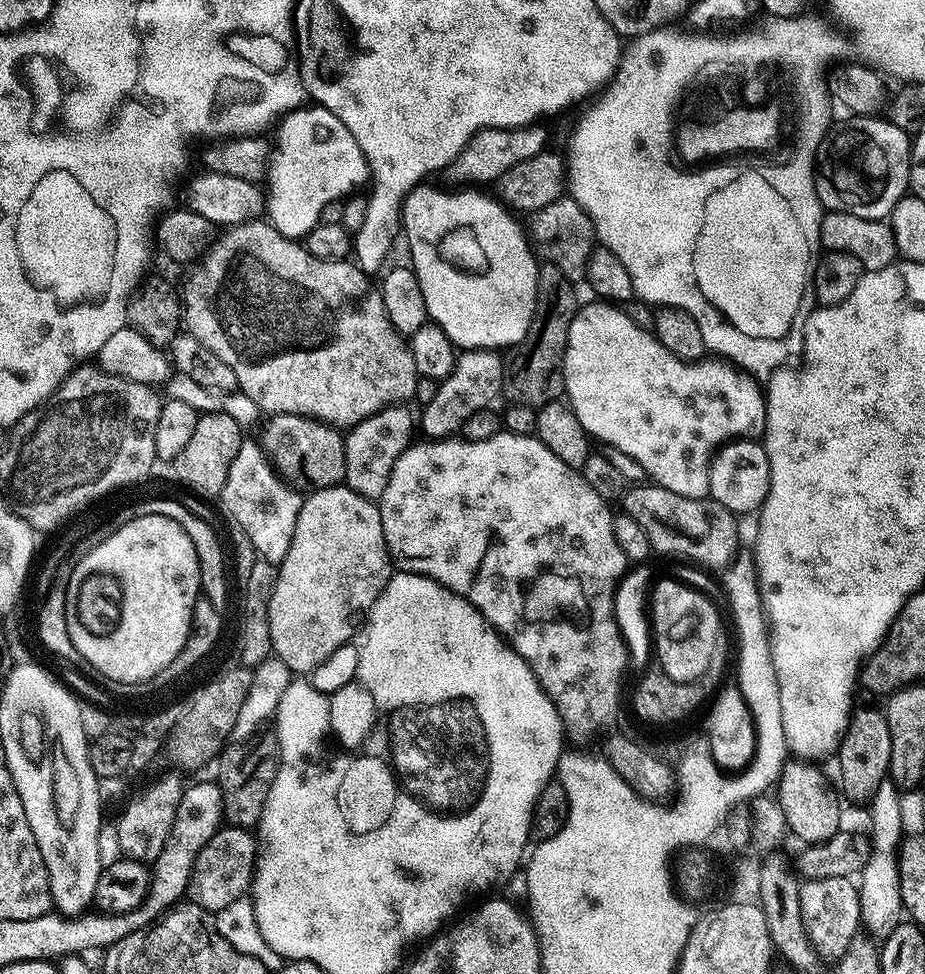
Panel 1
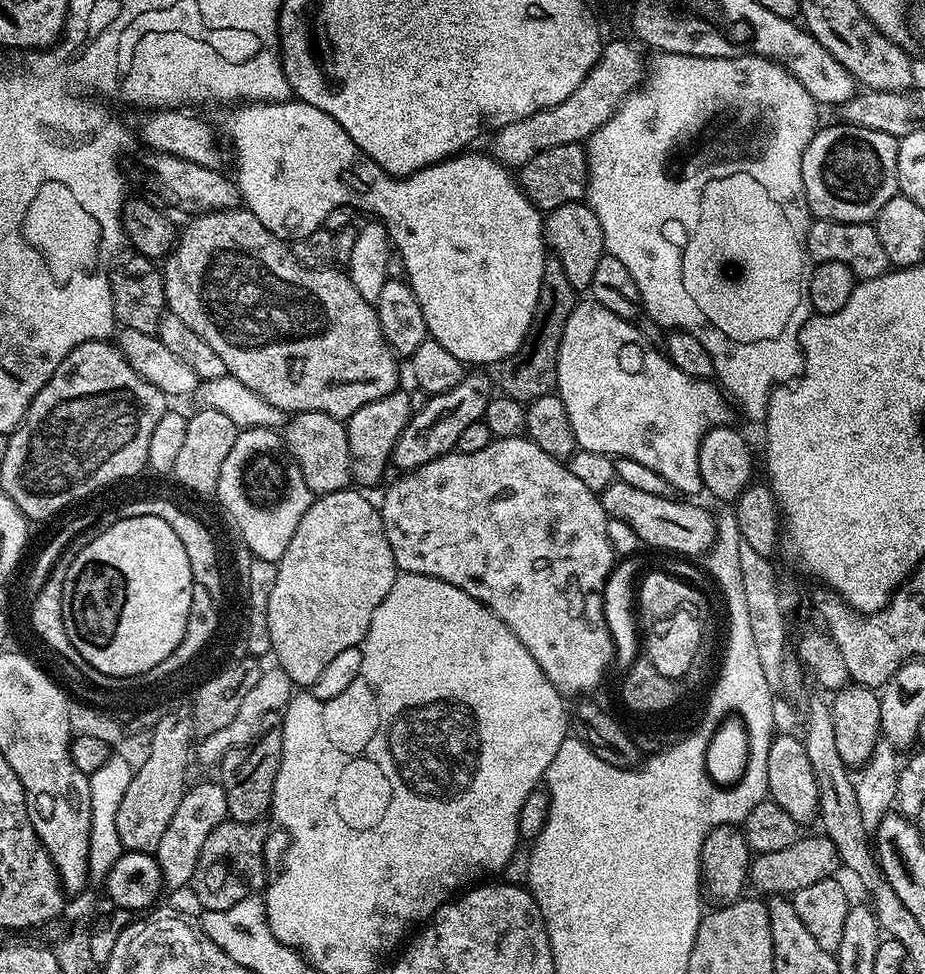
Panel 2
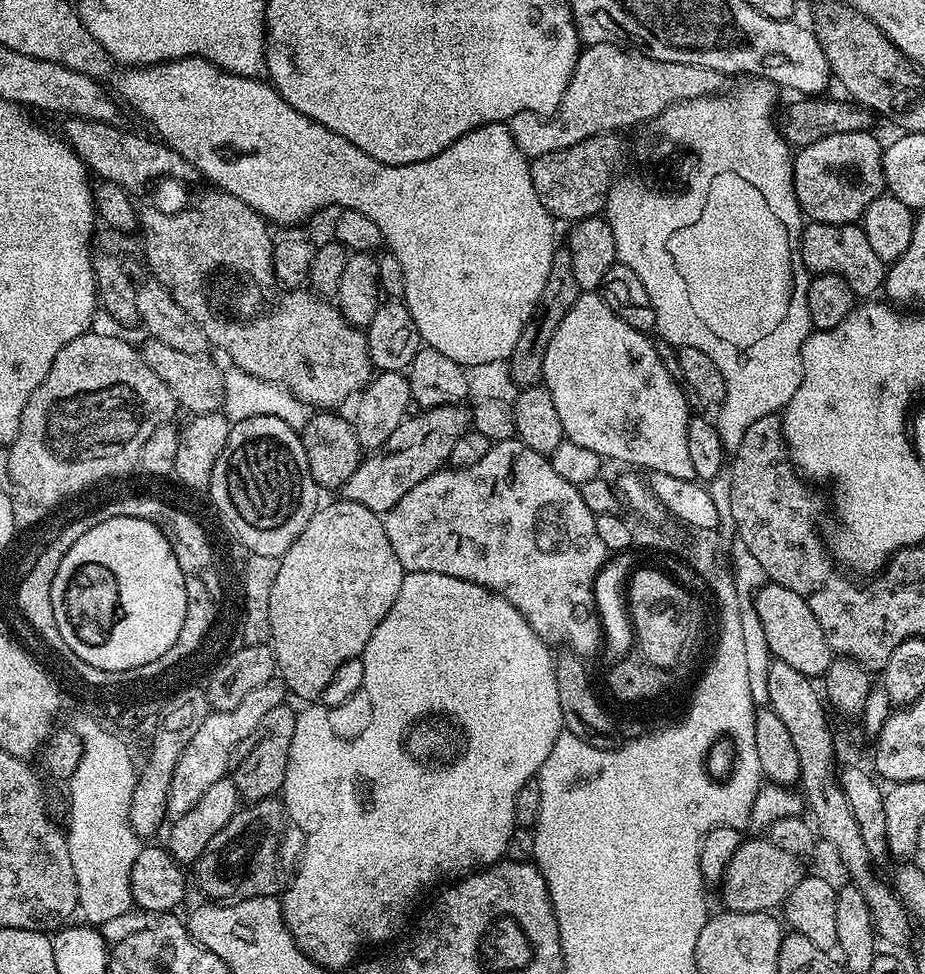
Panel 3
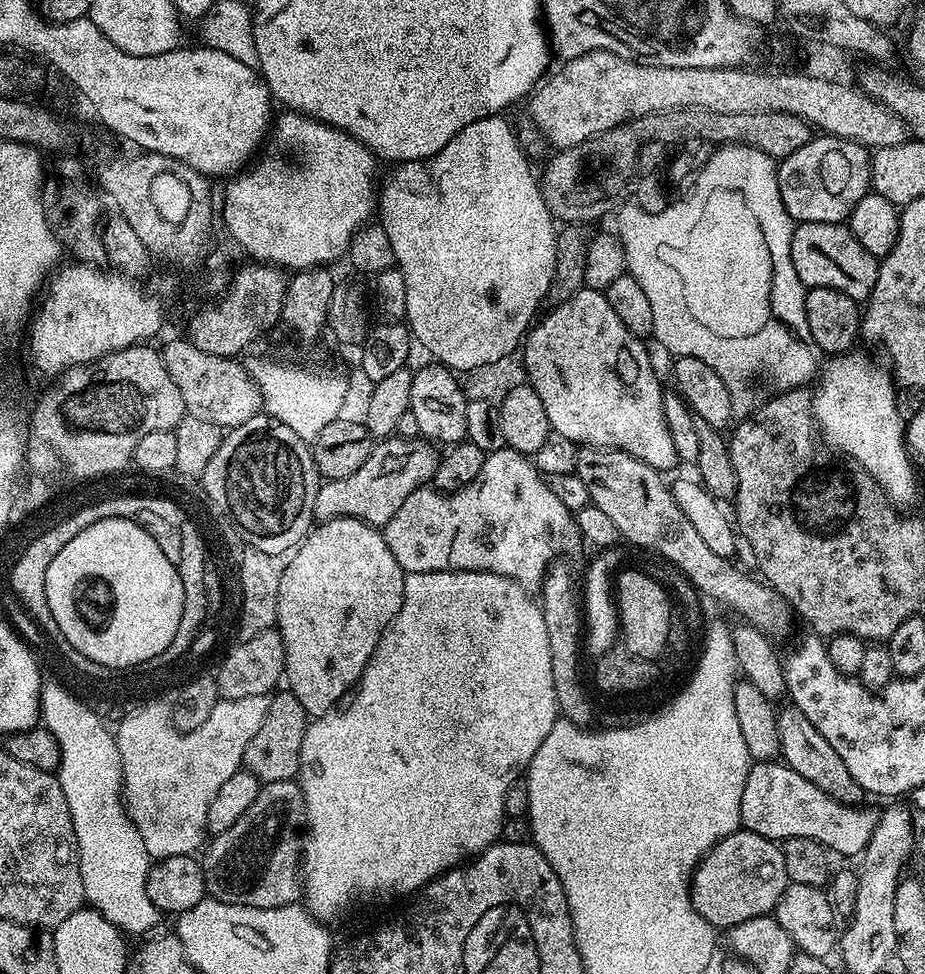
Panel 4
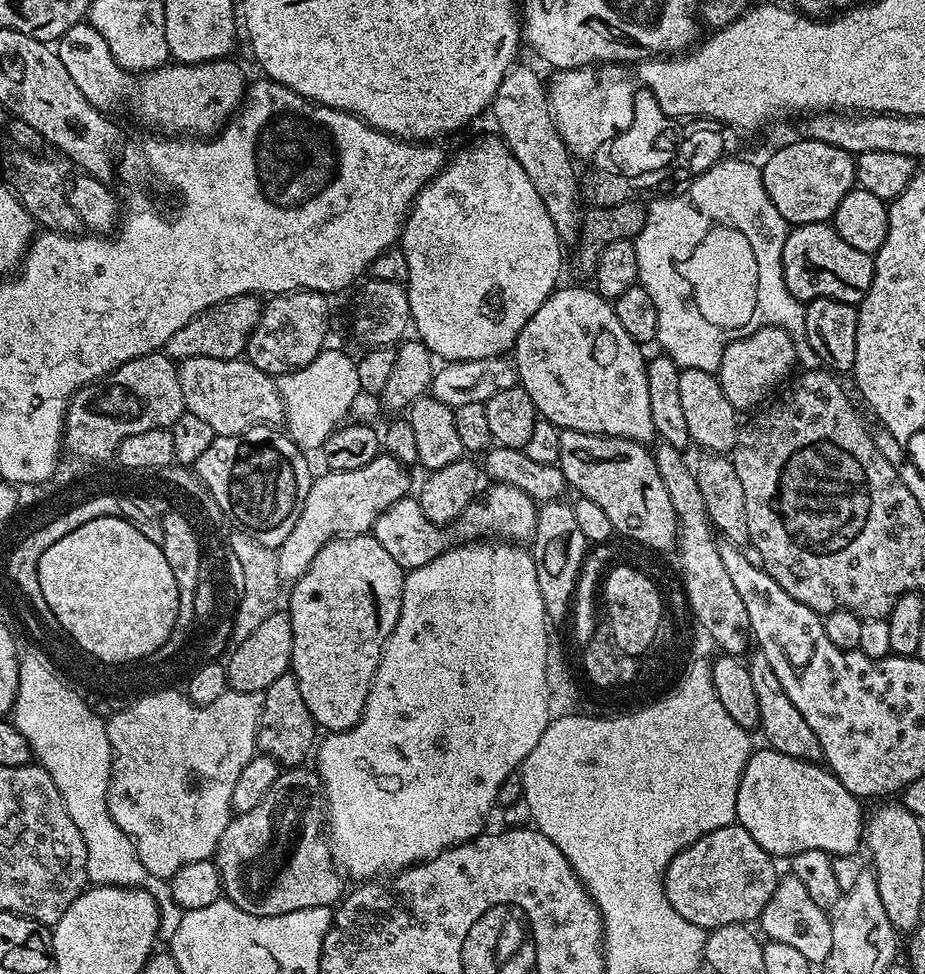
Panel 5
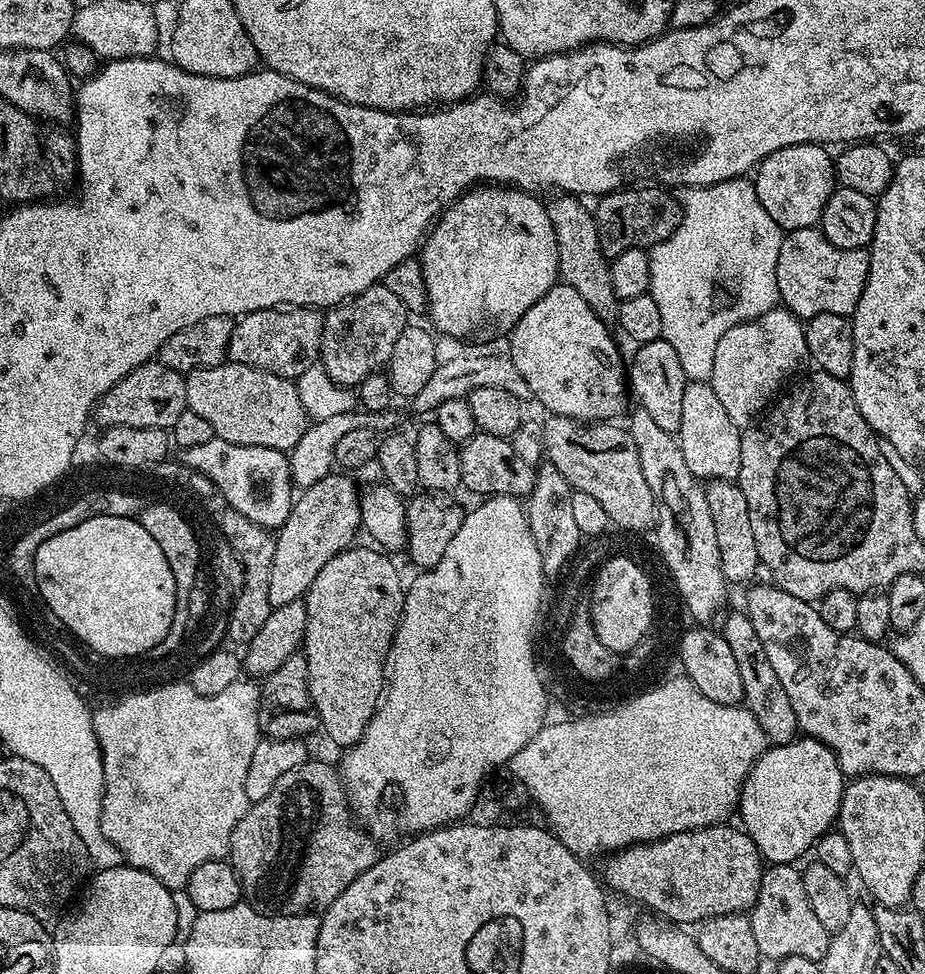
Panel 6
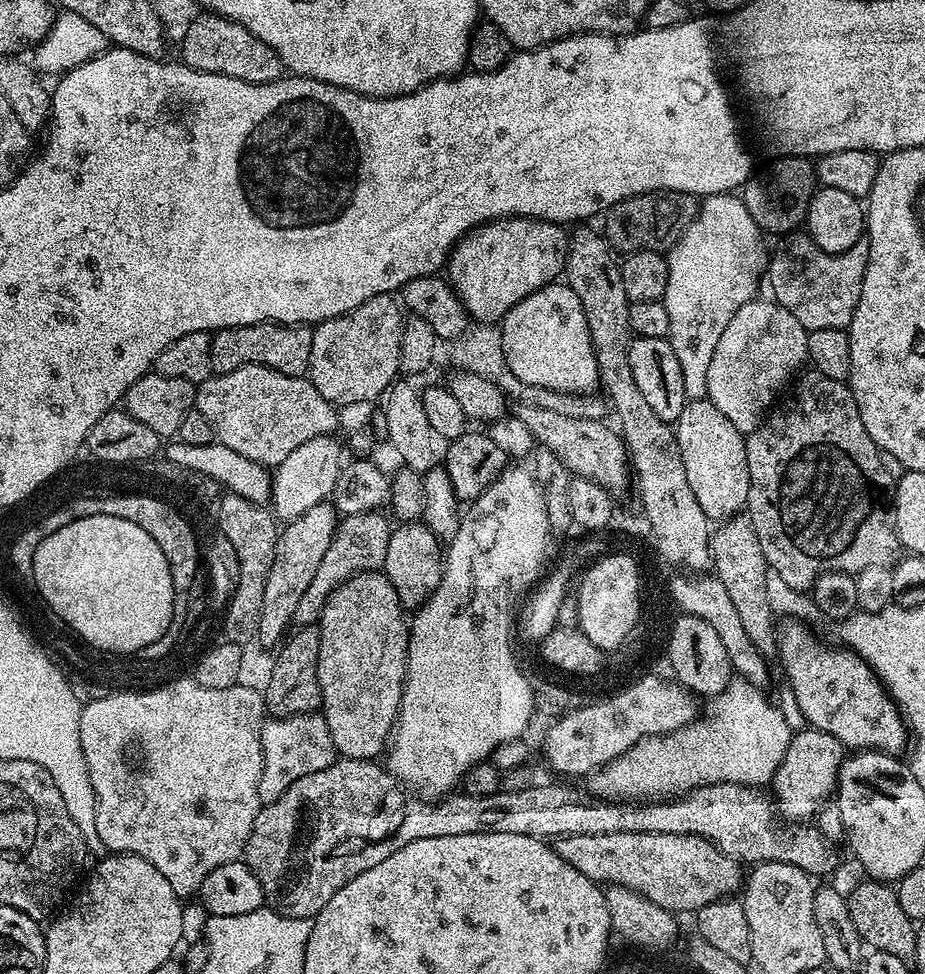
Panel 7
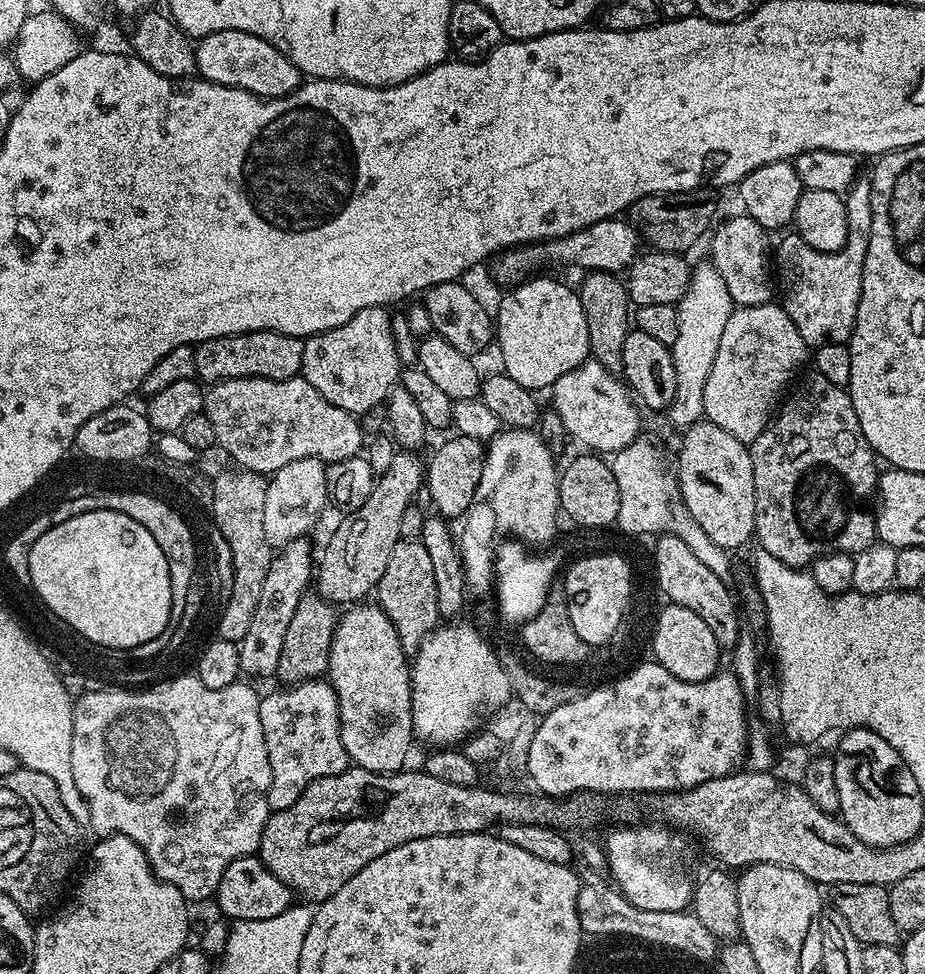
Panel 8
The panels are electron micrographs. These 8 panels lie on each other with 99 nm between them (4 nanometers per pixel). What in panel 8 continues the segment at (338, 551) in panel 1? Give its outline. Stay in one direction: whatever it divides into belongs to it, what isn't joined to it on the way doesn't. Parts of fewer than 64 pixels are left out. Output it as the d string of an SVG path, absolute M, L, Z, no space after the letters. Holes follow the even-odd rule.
M360 602L349 607L348 612L339 617L334 630L334 642L330 646L330 662L326 679L338 694L340 711L340 729L342 746L346 746L349 761L355 767L371 772L405 771L408 751L412 748L414 733L412 731L412 670L409 653L404 651L394 630L394 622L386 618L379 603Z

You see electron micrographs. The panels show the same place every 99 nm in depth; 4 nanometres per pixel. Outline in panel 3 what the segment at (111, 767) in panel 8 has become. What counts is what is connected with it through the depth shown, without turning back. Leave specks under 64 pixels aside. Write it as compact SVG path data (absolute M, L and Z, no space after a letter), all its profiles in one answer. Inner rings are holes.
M273 678L251 691L247 700L234 706L234 710L226 710L225 716L219 716L217 721L208 720L205 728L201 729L201 734L190 740L190 746L186 746L182 758L178 758L178 766L174 770L168 794L168 811L173 817L186 814L190 806L194 806L194 802L198 802L198 798L202 798L202 794L206 794L210 786L214 786L214 782L229 775L233 750L240 745L242 738L254 734L258 722L262 722L262 717L269 710L274 710L274 706L285 703L285 700L284 681Z

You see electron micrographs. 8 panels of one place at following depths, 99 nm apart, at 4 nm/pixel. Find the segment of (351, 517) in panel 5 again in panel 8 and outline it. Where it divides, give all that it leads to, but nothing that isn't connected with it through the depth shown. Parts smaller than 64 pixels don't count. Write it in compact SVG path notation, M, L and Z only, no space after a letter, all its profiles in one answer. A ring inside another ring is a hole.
M307 539L295 540L273 555L270 570L266 570L266 583L262 585L262 594L258 597L254 618L250 621L250 630L246 630L246 638L238 641L240 670L245 677L272 678L276 675L278 658L282 658L282 638L286 638L290 618L294 618L298 602L309 591L314 580L314 552L312 556L312 548L308 543Z

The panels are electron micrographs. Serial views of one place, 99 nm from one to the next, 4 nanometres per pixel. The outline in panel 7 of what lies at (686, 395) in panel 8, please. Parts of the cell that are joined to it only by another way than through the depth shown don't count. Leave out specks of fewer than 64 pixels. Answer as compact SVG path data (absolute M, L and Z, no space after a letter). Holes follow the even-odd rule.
M736 194L706 196L699 201L700 213L690 222L690 226L678 238L678 242L669 248L668 277L664 305L666 314L670 314L670 330L667 340L672 344L674 354L678 354L678 363L682 366L682 386L686 386L689 400L702 400L707 397L706 370L710 370L710 358L714 358L714 346L722 338L730 318L746 306L756 295L756 283L761 283L762 269L766 264L766 248L760 241L762 230L754 222L750 210L746 210L743 199Z

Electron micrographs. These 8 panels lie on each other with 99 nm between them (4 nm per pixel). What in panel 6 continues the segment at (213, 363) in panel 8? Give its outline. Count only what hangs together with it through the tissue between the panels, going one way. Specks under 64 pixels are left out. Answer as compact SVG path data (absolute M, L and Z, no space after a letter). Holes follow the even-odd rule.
M281 306L279 308L263 308L262 310L254 310L246 315L239 317L232 325L232 333L230 334L230 346L228 347L228 360L233 364L245 364L251 368L257 368L263 372L269 372L275 376L282 377L283 380L291 380L296 382L300 376L305 374L306 370L310 370L318 364L320 359L320 347L322 346L322 330L324 329L324 312L314 308L294 308L291 306Z

